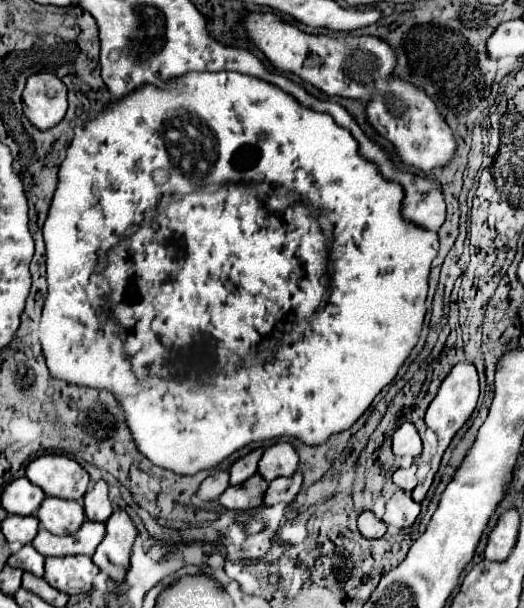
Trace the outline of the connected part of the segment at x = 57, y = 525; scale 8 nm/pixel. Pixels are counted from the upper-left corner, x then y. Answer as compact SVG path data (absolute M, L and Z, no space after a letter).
M44 498L36 512L40 524L52 534L74 534L86 520L80 500Z

